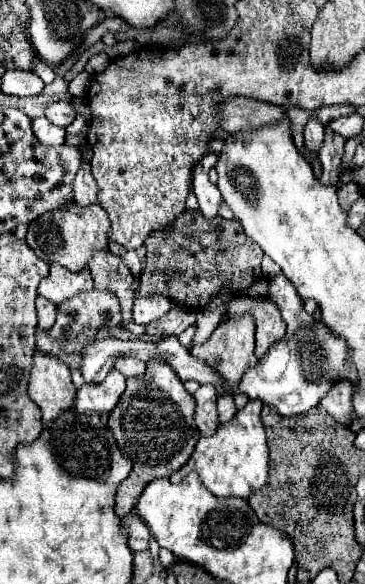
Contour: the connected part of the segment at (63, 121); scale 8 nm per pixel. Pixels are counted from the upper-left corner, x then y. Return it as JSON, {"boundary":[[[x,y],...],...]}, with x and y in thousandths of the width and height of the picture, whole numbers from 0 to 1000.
{"boundary":[[[145,175],[129,188],[123,188],[123,199],[134,202],[134,209],[145,209],[151,216],[173,216],[184,219],[200,202],[205,202],[205,188],[195,182],[195,175]]]}

